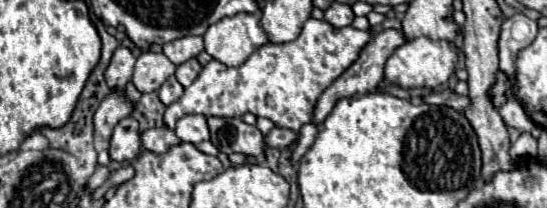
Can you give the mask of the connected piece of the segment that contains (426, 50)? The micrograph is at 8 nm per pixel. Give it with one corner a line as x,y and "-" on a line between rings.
413,38
409,42
405,42
403,46
399,46
391,58
385,64
385,78
391,80
393,84
401,86
401,88
437,88
441,84
445,84
449,80
449,76
455,72
457,68
457,48
449,42
449,40
429,40
429,38

